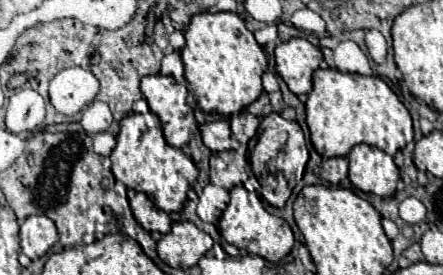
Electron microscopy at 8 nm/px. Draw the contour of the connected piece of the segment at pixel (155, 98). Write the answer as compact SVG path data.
M148 75L142 77L140 89L150 111L160 117L166 141L172 147L184 147L196 129L194 113L186 103L186 85L168 75Z

